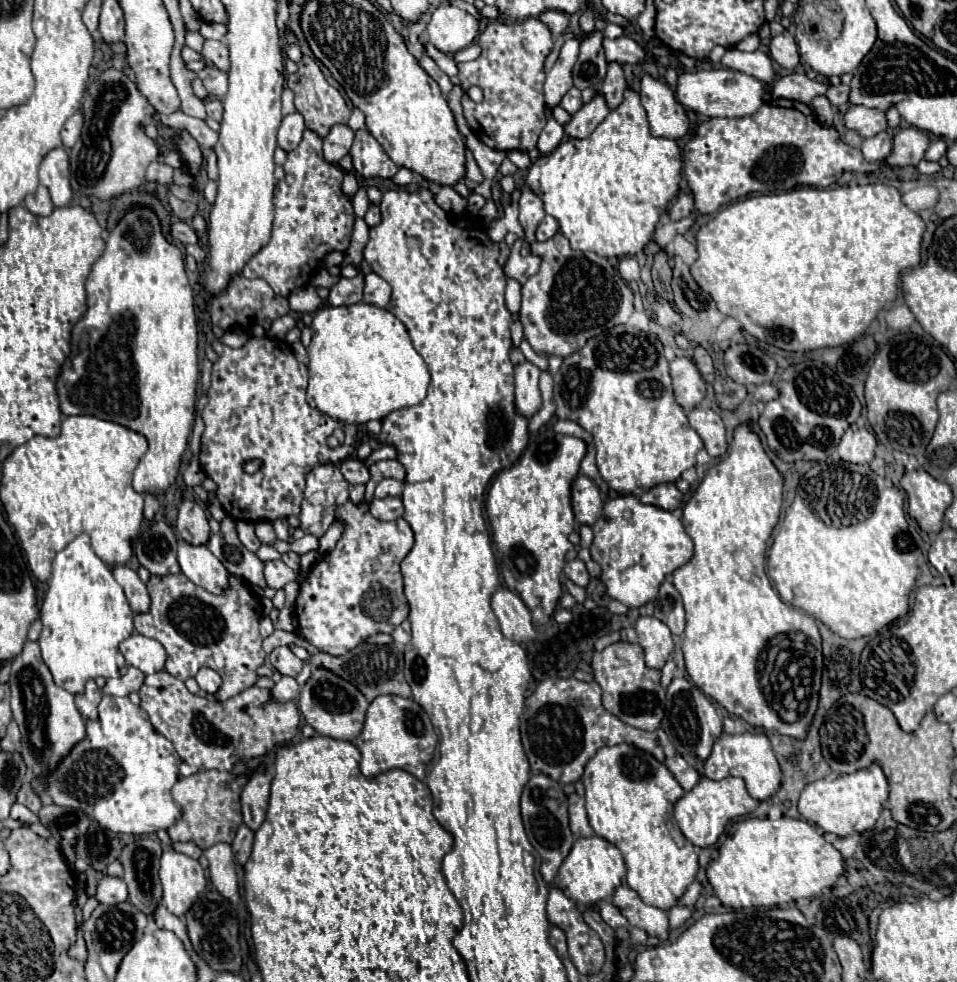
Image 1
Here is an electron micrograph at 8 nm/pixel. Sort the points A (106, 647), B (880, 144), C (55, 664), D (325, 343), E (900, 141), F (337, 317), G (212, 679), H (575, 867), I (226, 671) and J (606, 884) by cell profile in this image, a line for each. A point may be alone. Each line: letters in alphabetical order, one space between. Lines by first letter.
A C
B
D F
E
G
H J
I

